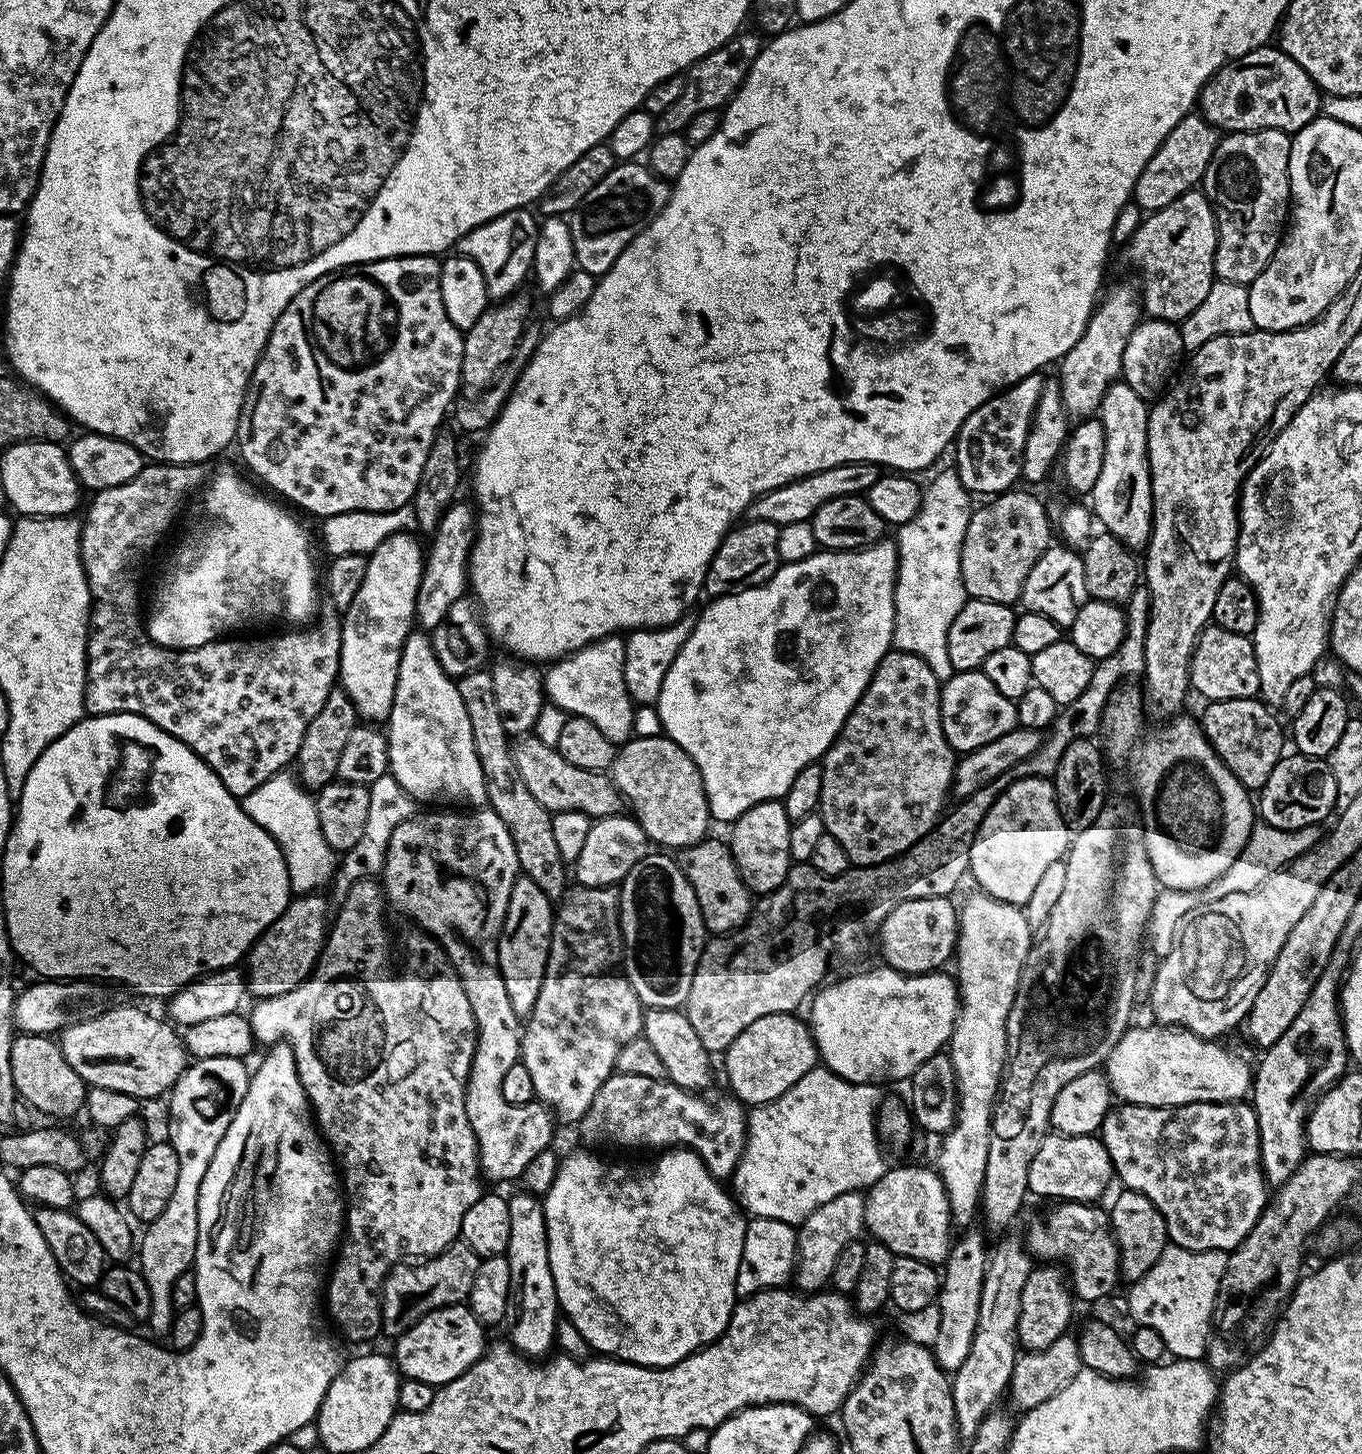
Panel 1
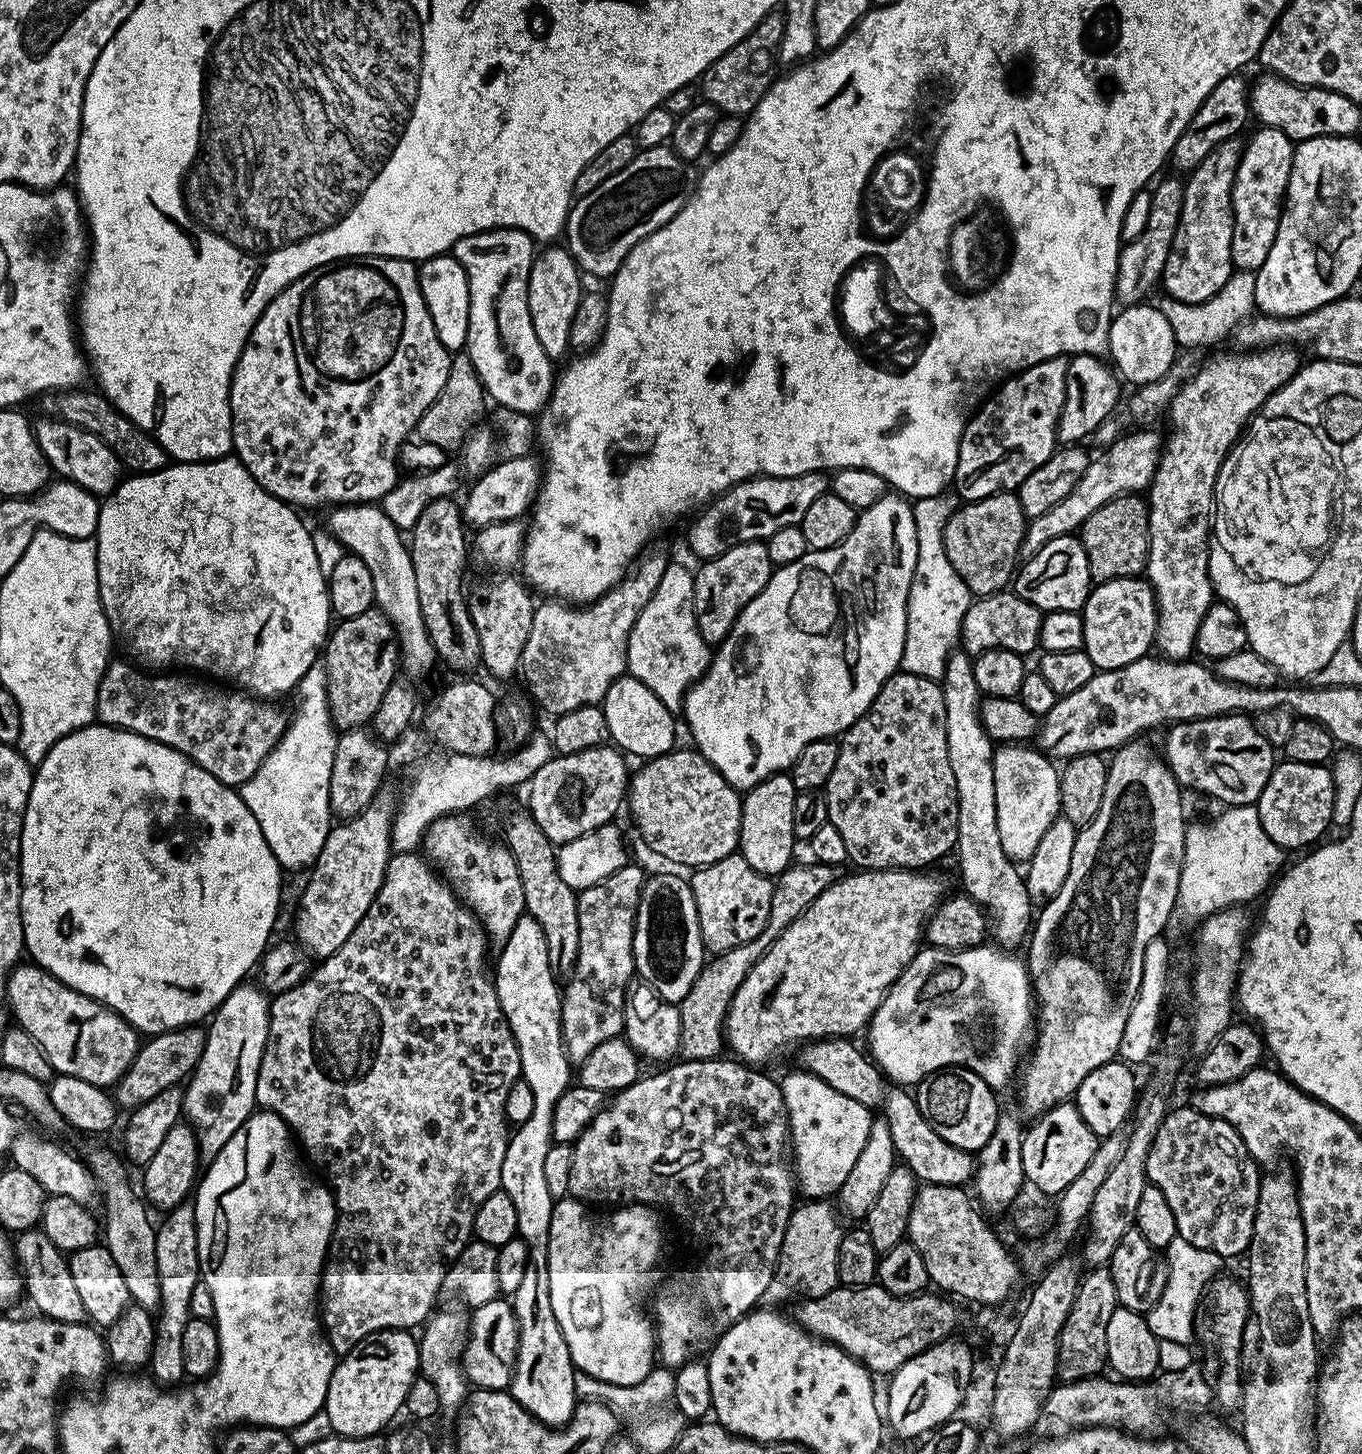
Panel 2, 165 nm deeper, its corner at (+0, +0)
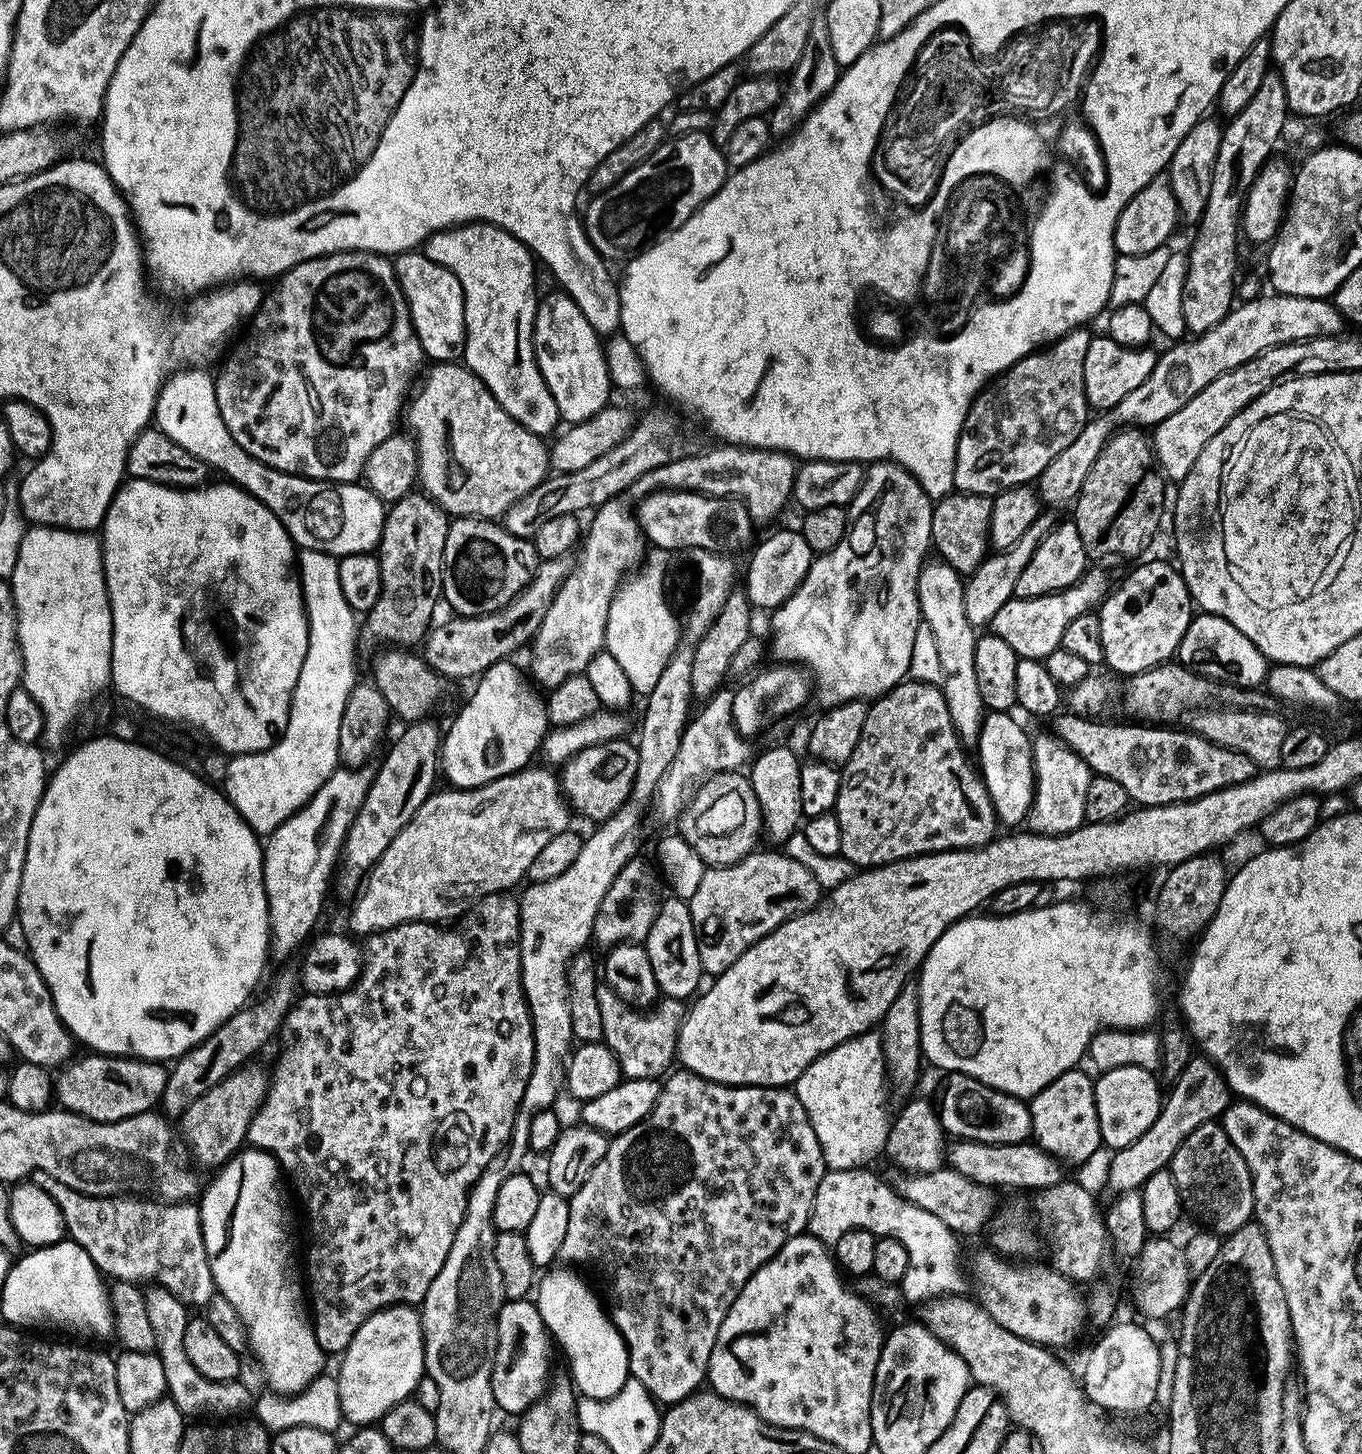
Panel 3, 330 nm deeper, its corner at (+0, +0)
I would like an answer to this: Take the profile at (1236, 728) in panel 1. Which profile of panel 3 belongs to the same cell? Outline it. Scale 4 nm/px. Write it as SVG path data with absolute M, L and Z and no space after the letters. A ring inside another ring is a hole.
M1057 715L1054 720L1054 732L1060 741L1070 746L1095 775L1114 778L1114 782L1126 789L1129 801L1140 806L1197 800L1214 790L1246 782L1258 772L1246 754L1223 748L1191 730L1175 732L1172 726L1143 728L1140 724L1103 724L1100 718L1064 715Z

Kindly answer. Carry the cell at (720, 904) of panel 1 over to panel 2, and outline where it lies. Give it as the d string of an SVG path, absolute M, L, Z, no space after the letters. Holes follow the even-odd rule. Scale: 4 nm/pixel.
M739 854L722 858L705 868L695 869L691 873L690 883L694 902L698 910L698 926L702 934L702 942L709 953L719 954L726 950L734 950L734 946L742 946L768 925L770 918L773 877L758 874L750 862Z

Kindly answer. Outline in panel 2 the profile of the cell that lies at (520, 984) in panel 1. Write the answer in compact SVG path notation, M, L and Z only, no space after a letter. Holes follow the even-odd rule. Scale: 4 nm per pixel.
M521 916L499 952L500 961L496 968L494 964L496 993L500 999L502 1014L514 1034L514 1042L518 1042L520 1075L530 1086L530 1090L534 1090L534 1114L509 1135L506 1158L502 1158L500 1179L501 1189L510 1198L510 1202L514 1202L514 1210L518 1213L517 1237L528 1248L526 1274L522 1274L522 1283L510 1296L518 1326L516 1367L512 1373L510 1391L512 1397L541 1424L563 1426L571 1420L572 1411L578 1403L574 1386L574 1372L577 1367L572 1363L566 1338L562 1338L558 1318L554 1318L554 1310L550 1306L548 1239L554 1197L546 1187L545 1167L546 1154L550 1154L550 1146L554 1143L554 1110L562 1094L573 1083L574 1068L568 1053L564 1051L560 1029L562 992L558 984L556 988L557 977L548 961L542 926L538 926L533 916Z

